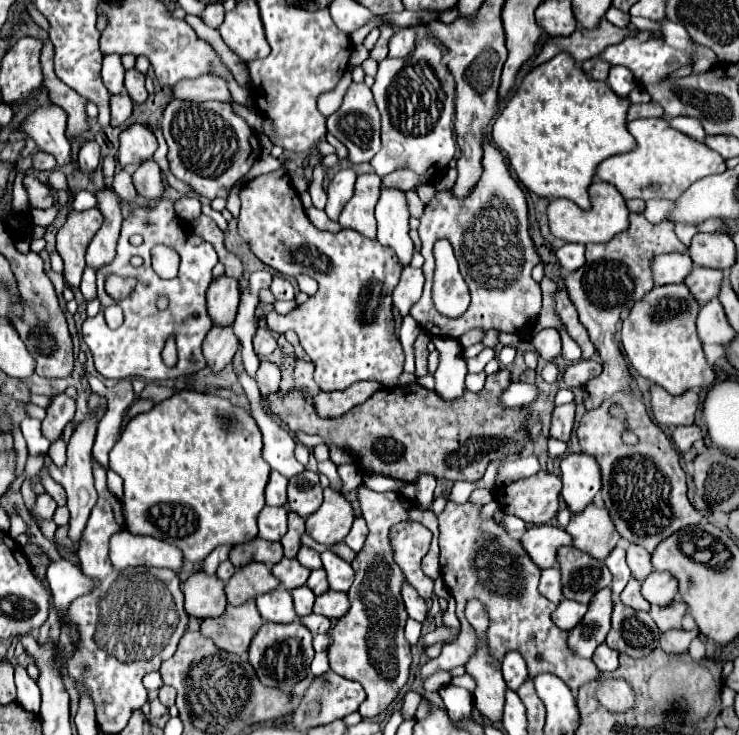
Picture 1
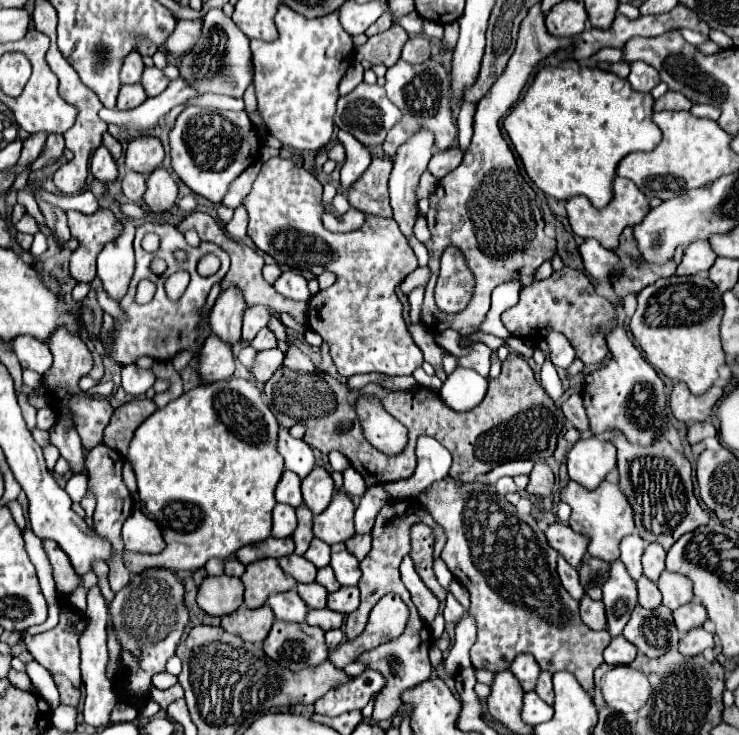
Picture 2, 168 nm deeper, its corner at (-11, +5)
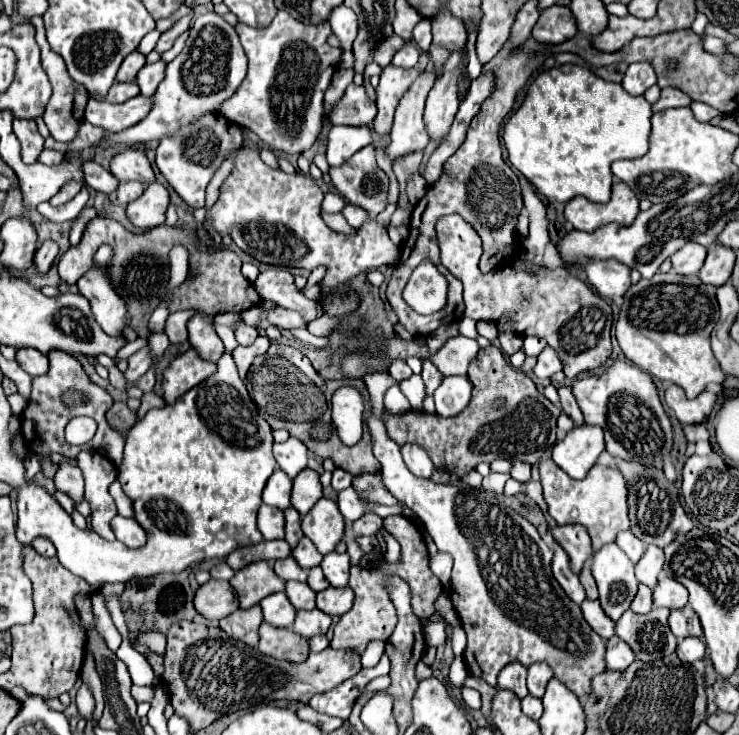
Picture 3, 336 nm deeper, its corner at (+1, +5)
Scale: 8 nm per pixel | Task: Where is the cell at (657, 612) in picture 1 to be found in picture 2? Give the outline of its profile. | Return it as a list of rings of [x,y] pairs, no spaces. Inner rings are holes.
[[[692,600],[690,604],[680,606],[678,610],[672,612],[672,616],[674,616],[676,628],[678,628],[682,634],[690,632],[692,628],[700,628],[700,626],[706,622],[706,618],[708,618],[706,608],[704,608],[698,600]]]

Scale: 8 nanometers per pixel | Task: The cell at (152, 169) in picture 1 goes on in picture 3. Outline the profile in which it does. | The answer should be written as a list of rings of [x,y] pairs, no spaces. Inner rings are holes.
[[[150,182],[144,194],[128,204],[126,216],[138,228],[154,228],[164,222],[168,202],[168,190],[160,182]]]

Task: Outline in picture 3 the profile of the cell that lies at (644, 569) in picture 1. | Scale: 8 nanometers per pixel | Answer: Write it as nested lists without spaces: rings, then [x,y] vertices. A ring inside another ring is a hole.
[[[648,546],[644,556],[640,558],[640,562],[636,564],[638,582],[654,588],[662,566],[664,566],[664,552],[658,546]]]

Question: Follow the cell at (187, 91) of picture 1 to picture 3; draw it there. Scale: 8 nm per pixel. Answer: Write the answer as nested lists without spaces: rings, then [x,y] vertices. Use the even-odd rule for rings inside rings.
[[[136,96],[122,104],[108,104],[104,100],[98,102],[98,100],[90,98],[84,120],[90,122],[92,126],[100,126],[108,132],[122,132],[122,130],[138,124],[140,120],[144,120],[148,116],[148,112],[152,110],[152,102],[154,102],[152,96],[150,98]]]

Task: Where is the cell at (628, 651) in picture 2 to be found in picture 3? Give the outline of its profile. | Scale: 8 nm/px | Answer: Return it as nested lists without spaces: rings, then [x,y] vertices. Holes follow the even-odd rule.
[[[612,636],[606,642],[604,660],[606,660],[608,670],[620,670],[622,672],[634,662],[634,654],[632,654],[632,650],[628,648],[628,644],[624,640],[620,640],[618,636]]]

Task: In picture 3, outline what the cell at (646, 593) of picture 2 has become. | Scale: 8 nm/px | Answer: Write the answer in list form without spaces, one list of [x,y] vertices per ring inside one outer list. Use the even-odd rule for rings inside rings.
[[[640,584],[640,586],[638,586],[638,594],[636,594],[636,598],[634,598],[634,602],[632,602],[630,608],[632,608],[634,612],[638,612],[638,614],[648,612],[648,610],[652,608],[652,590],[650,590],[648,586]]]

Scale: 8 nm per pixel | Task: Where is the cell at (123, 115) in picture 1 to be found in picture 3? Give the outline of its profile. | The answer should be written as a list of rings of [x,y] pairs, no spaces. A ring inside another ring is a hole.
[[[114,82],[108,96],[106,96],[106,102],[112,102],[112,104],[118,104],[118,102],[126,102],[128,98],[134,98],[138,96],[140,90],[138,90],[138,84],[136,82],[128,82],[128,84],[120,84],[120,82]]]

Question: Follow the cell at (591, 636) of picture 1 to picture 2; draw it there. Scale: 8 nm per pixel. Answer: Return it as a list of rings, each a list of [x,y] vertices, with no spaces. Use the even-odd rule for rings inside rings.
[[[614,560],[610,564],[610,576],[604,584],[604,604],[606,604],[608,632],[612,636],[622,634],[622,628],[630,620],[630,614],[638,604],[636,580],[632,580],[622,560]]]

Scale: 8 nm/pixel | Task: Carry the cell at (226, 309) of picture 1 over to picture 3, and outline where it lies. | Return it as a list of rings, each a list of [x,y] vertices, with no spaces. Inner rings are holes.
[[[194,314],[188,320],[188,334],[190,334],[190,344],[200,352],[204,360],[218,362],[220,356],[224,354],[224,346],[220,336],[214,330],[212,320],[208,320],[204,314]]]

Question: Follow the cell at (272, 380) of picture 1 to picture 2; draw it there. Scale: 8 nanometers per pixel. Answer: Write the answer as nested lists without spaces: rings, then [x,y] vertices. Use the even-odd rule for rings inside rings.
[[[278,348],[258,352],[254,358],[254,364],[252,364],[254,378],[258,382],[268,382],[272,378],[272,374],[280,368],[282,360],[284,360],[284,352],[280,352]]]

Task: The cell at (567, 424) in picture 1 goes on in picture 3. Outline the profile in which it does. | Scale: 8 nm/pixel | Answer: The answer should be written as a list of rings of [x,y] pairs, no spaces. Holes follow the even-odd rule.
[[[560,386],[560,388],[558,388],[558,396],[560,396],[560,402],[562,402],[562,410],[572,418],[572,422],[574,422],[576,426],[582,426],[582,424],[584,424],[582,412],[580,412],[580,408],[578,408],[578,404],[576,404],[570,388],[568,388],[568,386]]]

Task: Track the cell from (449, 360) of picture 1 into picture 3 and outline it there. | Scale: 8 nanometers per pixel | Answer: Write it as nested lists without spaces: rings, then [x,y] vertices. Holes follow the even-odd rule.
[[[448,376],[442,380],[442,384],[434,392],[436,402],[436,414],[440,416],[456,416],[462,412],[472,394],[472,384],[466,376]]]

